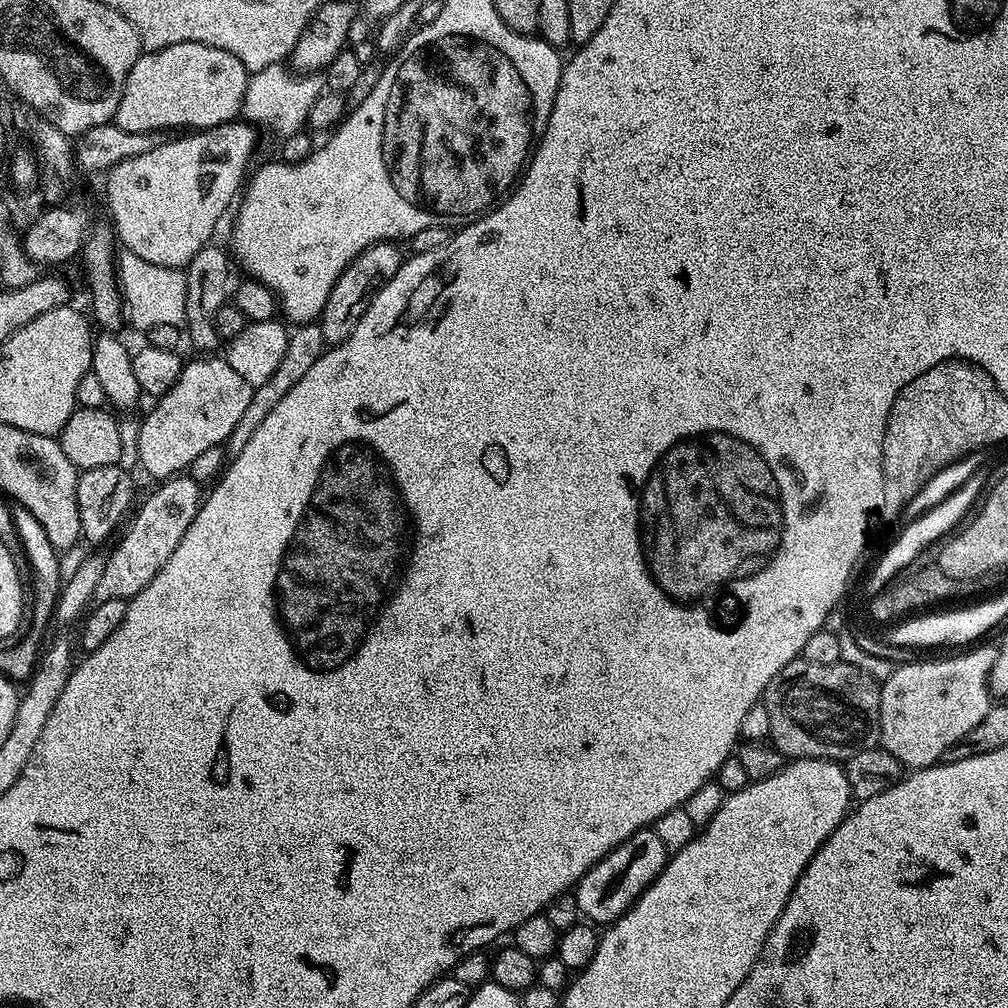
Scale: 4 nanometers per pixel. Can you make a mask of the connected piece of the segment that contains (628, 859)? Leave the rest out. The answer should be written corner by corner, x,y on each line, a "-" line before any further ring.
651,827
642,828
626,838
610,854
606,854
593,868
576,883
575,893
580,916
591,923
606,926
635,904
636,900
658,878
668,863
670,853
662,846
662,838

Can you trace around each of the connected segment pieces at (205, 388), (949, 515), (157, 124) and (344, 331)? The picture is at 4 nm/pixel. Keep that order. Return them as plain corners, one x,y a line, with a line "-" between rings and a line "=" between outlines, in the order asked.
204,354
199,358
200,360
192,360
183,365
180,376
174,382
173,386
167,393
159,397
155,401
156,404
148,412
148,417
143,417
140,420
140,433
138,434
138,454
140,455
139,467
145,468
152,476
157,476
157,481
163,482
177,474
183,473
189,466
192,465
192,460
198,458
198,454
202,454
205,450
210,450
210,446
221,446
227,441
229,434
234,430
234,426
238,426
238,418
246,410
246,406
250,406
250,398
252,397
254,388
253,385
246,382
246,378
242,378
242,374
238,374
238,370
234,370
234,366
228,364
227,359
221,358
216,354
=
986,466
976,469
974,474
972,474
972,476
970,476
970,478
968,478
968,480
966,480
966,482
964,482
964,484
953,494
946,497
943,502
932,507
930,510
923,513
923,515
917,517
917,519
909,521
904,526
906,528
887,548
880,560
875,564
870,576
865,580
865,597
871,598
876,596
877,593
882,591
885,585
897,575
897,573
911,567
917,561
915,559
924,548
932,543
935,545
938,541
941,541
967,517
966,512
968,510
969,512
971,511
971,508
977,503
981,492
987,487
989,472
990,468
=
182,42
145,51
126,78
114,122
122,130
131,132
217,128
241,115
249,75
234,54
202,42
=
392,242
370,245
366,251
358,254
358,258
349,262
347,270
334,282
334,286
326,298
326,306
320,311
318,317
325,345
343,344
354,330
354,326
358,326
358,322
366,314
369,300
380,291
385,280
394,278
394,274
398,274
402,255
400,256
400,252
396,248
399,247

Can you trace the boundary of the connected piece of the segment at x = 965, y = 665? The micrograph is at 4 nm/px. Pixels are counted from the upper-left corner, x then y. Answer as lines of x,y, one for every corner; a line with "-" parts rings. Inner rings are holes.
990,643
969,647
961,656
948,656
945,660
920,660
917,664
893,667
890,678
880,684
880,714
878,717
879,747
884,748
908,770
931,768
941,763
944,752
954,746
994,707
994,697
988,690
988,675
994,666
996,649

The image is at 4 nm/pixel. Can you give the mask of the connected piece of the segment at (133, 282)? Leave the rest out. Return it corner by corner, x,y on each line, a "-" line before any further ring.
124,250
117,259
117,280
125,298
128,320
141,330
158,325
181,325
186,310
186,282
184,272
172,267
146,262
133,252

